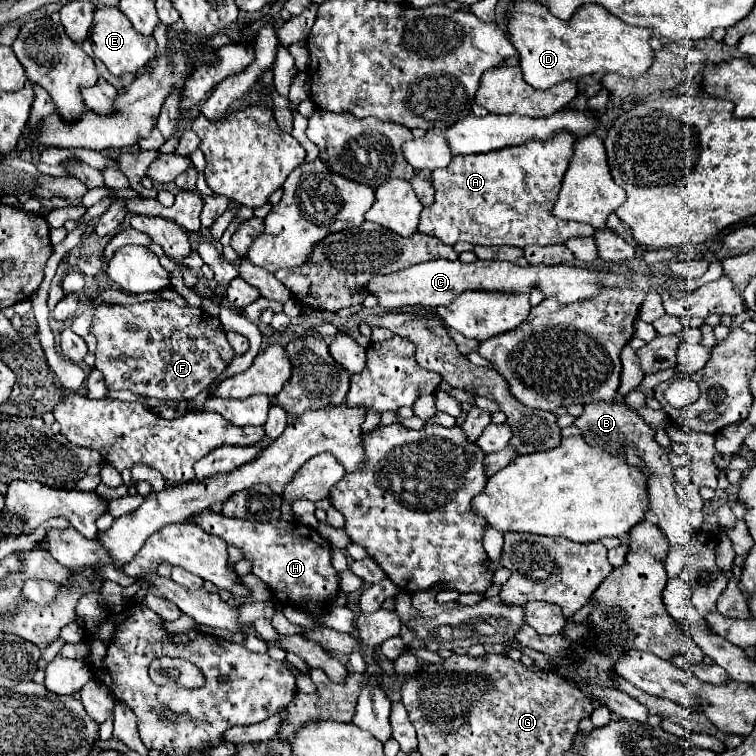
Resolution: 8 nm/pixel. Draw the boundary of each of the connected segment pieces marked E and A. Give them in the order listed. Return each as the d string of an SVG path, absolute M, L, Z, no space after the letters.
M105 6L95 10L95 18L93 18L89 38L93 42L95 56L115 76L123 76L123 74L129 74L133 70L143 68L155 56L155 46L157 46L153 36L143 36L137 30L133 30L131 22L119 12L119 8L105 8Z
M559 130L549 140L529 140L519 146L453 158L447 168L433 172L435 200L423 208L419 230L437 236L445 244L469 242L483 246L565 244L577 236L593 236L595 228L581 222L565 222L551 214L561 180L573 156L573 134Z

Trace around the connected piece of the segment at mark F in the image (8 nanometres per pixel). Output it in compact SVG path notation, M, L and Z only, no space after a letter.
M167 300L155 302L135 302L135 304L115 304L101 306L93 318L91 332L97 338L95 368L105 376L105 386L109 390L131 390L141 396L153 396L159 400L191 400L201 390L205 390L235 356L221 322L217 318L205 318L195 308L181 308Z

